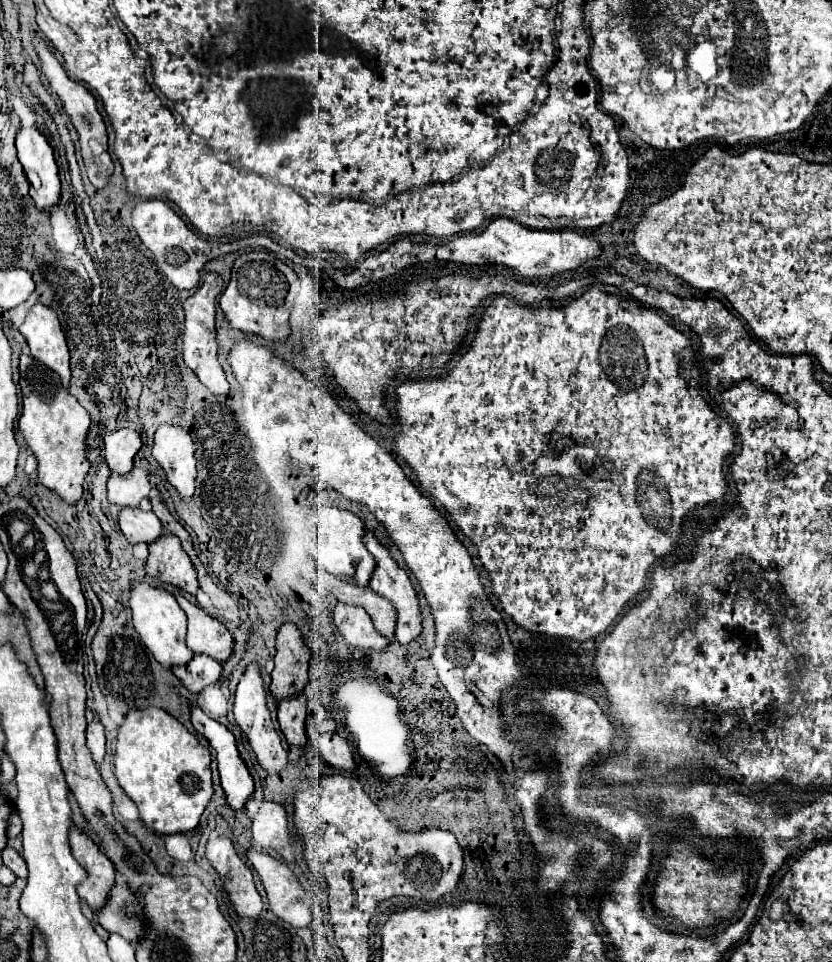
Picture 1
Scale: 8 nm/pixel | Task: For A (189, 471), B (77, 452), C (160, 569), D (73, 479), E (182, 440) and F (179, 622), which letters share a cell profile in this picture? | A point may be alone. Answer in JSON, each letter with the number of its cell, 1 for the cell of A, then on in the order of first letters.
{"A":1,"B":2,"C":3,"D":2,"E":1,"F":4}

